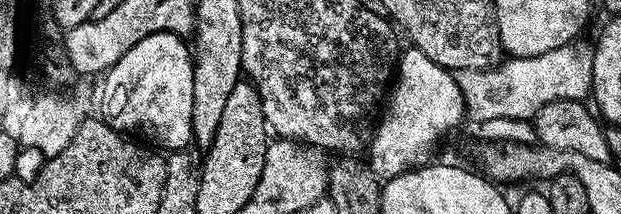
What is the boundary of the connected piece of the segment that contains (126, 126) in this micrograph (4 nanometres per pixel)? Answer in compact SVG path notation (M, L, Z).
M156 32L147 38L143 38L143 42L135 44L131 50L127 50L127 54L123 54L123 58L114 68L104 73L103 80L105 85L101 88L101 112L106 124L111 125L116 132L122 134L133 134L129 132L138 132L141 136L146 136L149 140L154 140L157 144L162 144L165 150L185 150L190 147L193 139L193 57L191 48L182 37L171 34L170 32Z

